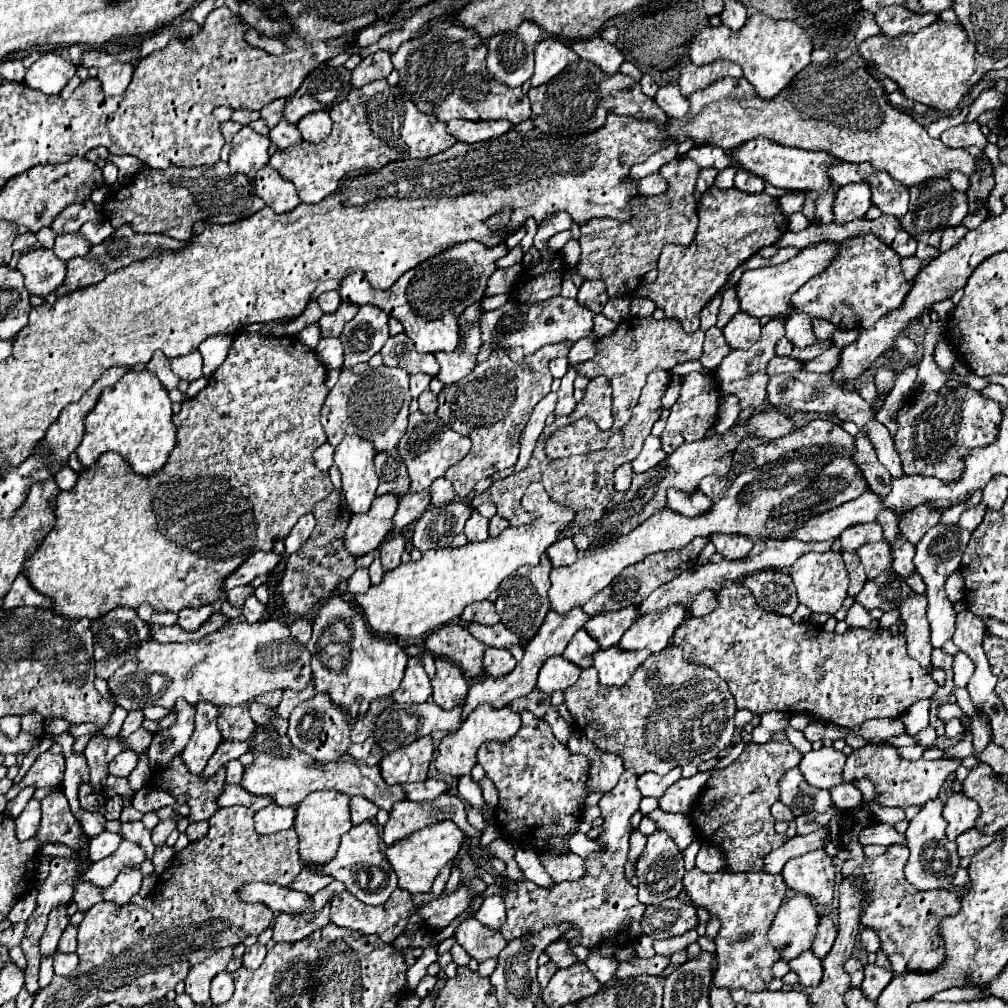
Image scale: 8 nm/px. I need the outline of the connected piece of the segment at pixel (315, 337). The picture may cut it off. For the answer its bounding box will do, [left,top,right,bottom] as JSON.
[298,323,322,349]

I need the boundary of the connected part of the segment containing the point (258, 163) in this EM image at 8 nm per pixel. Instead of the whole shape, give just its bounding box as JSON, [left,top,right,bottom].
[230,127,270,173]

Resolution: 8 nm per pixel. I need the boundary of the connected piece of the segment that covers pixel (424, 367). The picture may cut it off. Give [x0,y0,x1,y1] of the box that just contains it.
[380,333,438,377]

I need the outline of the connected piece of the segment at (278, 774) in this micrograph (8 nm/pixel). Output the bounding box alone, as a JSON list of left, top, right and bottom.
[240,731,406,811]

